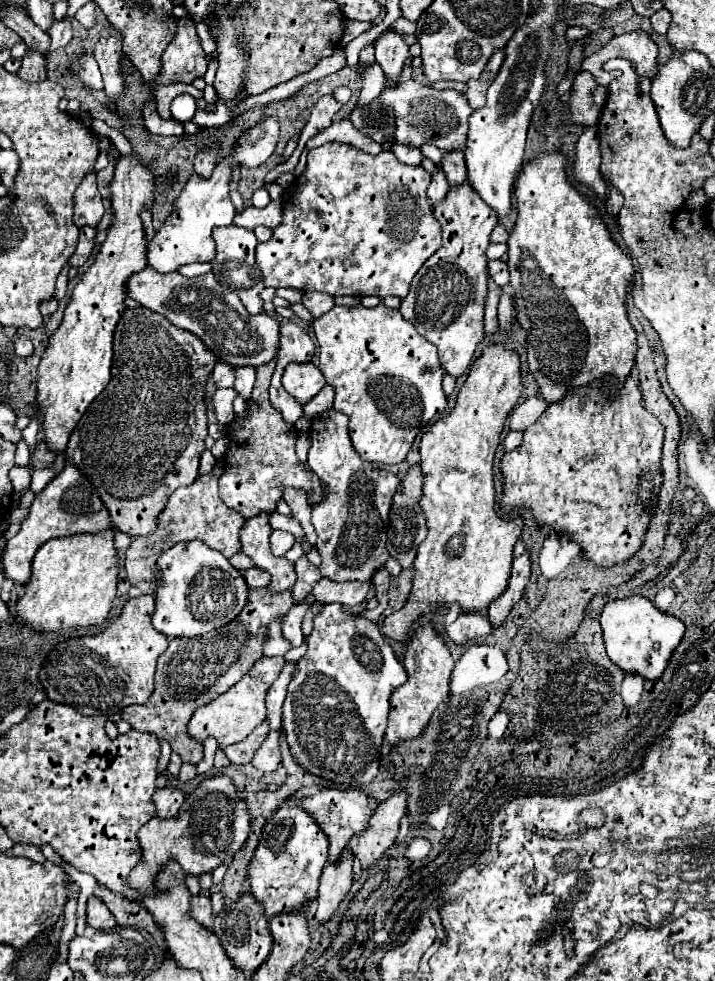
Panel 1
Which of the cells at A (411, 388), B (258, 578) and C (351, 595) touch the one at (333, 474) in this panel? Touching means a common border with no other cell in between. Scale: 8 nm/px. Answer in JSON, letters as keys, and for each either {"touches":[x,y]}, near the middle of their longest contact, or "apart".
{"A":{"touches":[350,437]},"B":"apart","C":{"touches":[345,581]}}

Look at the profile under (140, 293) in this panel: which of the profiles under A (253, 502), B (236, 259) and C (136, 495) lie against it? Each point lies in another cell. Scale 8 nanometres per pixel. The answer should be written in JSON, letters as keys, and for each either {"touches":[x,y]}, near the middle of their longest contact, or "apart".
{"A":{"touches":[265,363]},"B":{"touches":[235,293]},"C":{"touches":[182,329]}}

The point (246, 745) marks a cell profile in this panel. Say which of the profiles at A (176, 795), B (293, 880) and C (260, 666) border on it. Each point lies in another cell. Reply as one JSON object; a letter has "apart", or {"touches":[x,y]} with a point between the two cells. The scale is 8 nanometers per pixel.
{"A":"apart","B":"apart","C":{"touches":[246,737]}}

